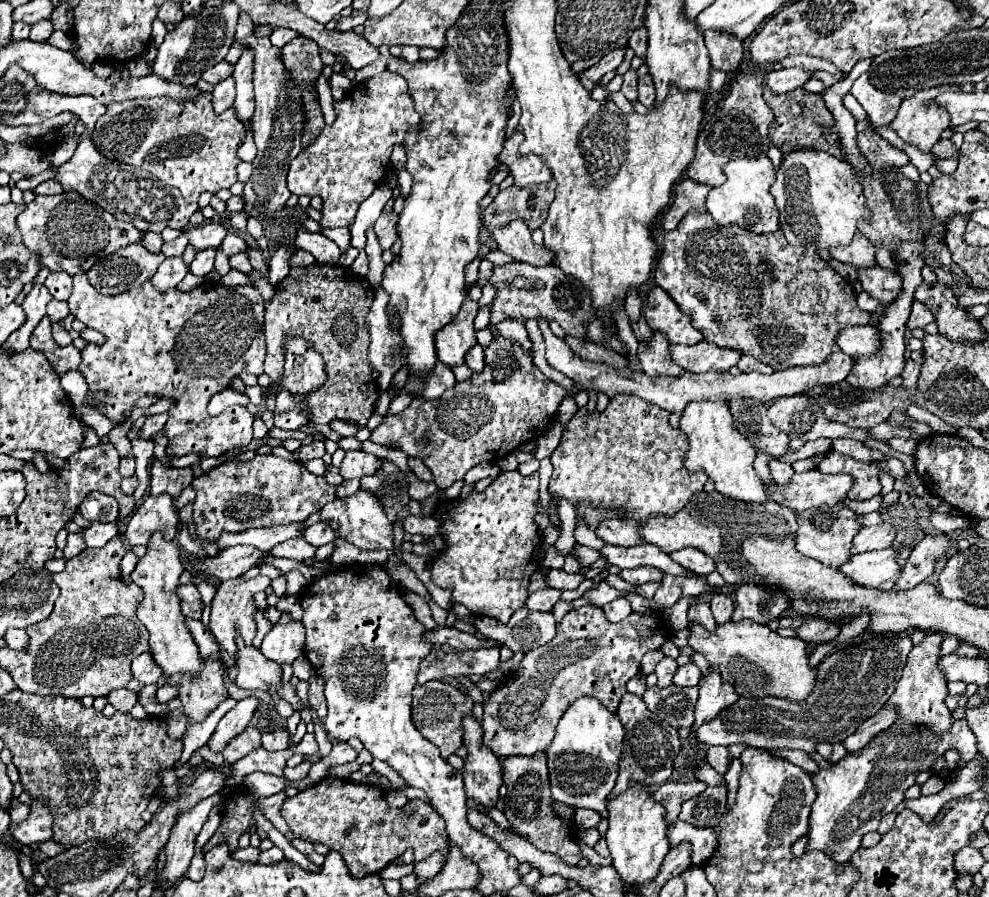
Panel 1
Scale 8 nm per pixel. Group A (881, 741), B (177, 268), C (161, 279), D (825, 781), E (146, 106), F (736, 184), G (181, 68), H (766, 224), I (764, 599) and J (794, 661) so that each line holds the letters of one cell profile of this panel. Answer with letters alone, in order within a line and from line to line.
A D
B C
E
F H
G
I
J

